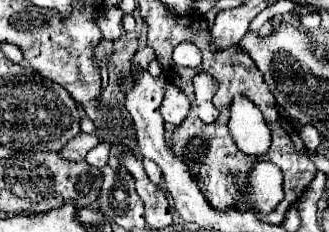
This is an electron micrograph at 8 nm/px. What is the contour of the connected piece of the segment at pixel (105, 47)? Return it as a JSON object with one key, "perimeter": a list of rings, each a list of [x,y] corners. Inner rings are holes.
{"perimeter":[[[102,40],[98,46],[96,46],[96,50],[94,50],[94,62],[100,66],[100,62],[106,62],[106,64],[110,64],[110,56],[112,56],[112,42],[106,42],[106,40]]]}

